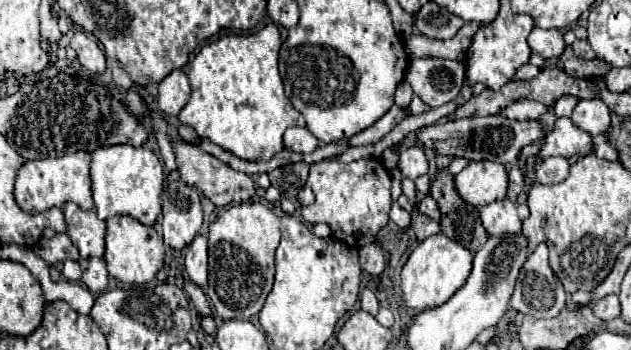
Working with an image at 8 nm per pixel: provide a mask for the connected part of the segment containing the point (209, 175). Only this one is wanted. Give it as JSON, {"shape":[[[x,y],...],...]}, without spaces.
{"shape":[[[172,140],[172,148],[174,148],[174,154],[176,154],[176,164],[178,164],[178,174],[180,178],[200,190],[206,198],[210,198],[218,208],[222,206],[228,206],[228,204],[238,204],[238,202],[248,202],[252,196],[254,196],[254,180],[248,176],[248,174],[242,174],[242,172],[236,172],[232,168],[228,168],[226,164],[220,164],[218,158],[214,158],[212,154],[204,152],[200,146],[194,146],[194,144],[188,144],[184,140]]]}

